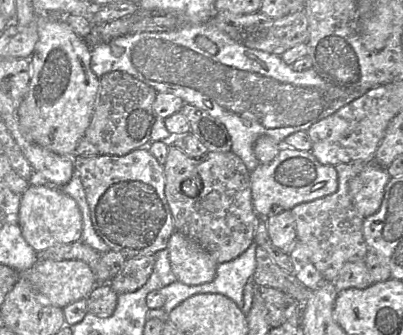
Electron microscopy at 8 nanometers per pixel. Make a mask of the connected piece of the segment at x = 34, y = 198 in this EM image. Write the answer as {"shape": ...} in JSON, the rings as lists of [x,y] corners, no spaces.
{"shape":[[[30,185],[21,195],[19,226],[24,240],[35,252],[81,241],[81,212],[76,201],[59,187]]]}

